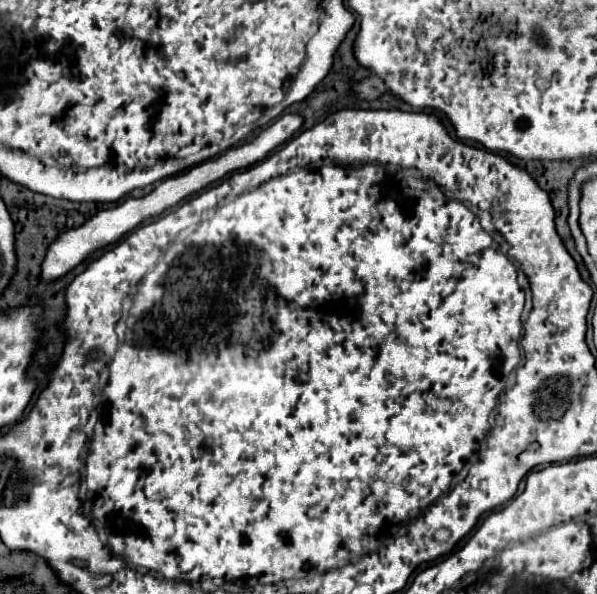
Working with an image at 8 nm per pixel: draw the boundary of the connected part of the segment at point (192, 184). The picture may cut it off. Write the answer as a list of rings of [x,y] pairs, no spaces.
[[[285,113],[281,115],[275,123],[271,123],[267,129],[263,129],[259,133],[259,137],[255,137],[253,141],[247,141],[239,147],[231,147],[227,149],[223,155],[215,157],[215,159],[209,159],[209,161],[203,161],[191,169],[187,169],[185,173],[181,175],[175,175],[175,177],[169,177],[165,179],[163,183],[159,183],[151,193],[143,195],[143,197],[129,197],[125,199],[121,205],[113,207],[113,209],[105,209],[105,211],[99,211],[97,215],[93,215],[89,221],[85,221],[81,227],[75,227],[75,229],[69,229],[65,233],[61,233],[49,247],[47,247],[47,253],[45,253],[45,259],[41,261],[41,281],[55,281],[63,275],[67,275],[71,269],[75,269],[81,261],[85,261],[91,253],[95,253],[97,249],[105,247],[105,245],[111,245],[111,243],[117,243],[125,233],[133,231],[137,225],[141,225],[145,219],[149,217],[155,217],[159,213],[163,213],[165,209],[171,209],[175,207],[179,201],[183,201],[185,197],[205,189],[207,185],[223,179],[227,173],[231,171],[237,171],[237,169],[245,169],[261,159],[265,159],[269,155],[269,151],[273,151],[275,147],[279,147],[281,143],[285,143],[287,139],[291,139],[303,125],[303,117],[299,113]]]

